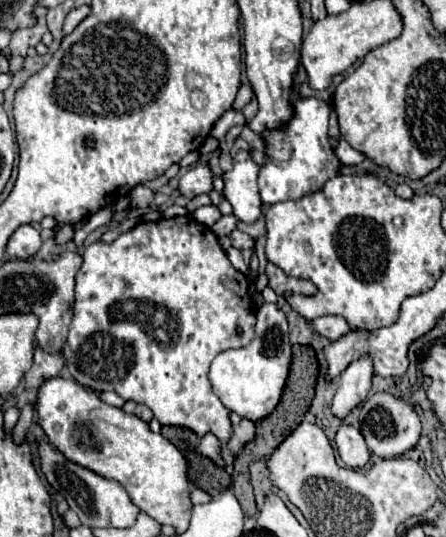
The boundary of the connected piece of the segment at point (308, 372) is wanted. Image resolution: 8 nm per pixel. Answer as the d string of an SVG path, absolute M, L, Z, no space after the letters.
M293 345L293 361L291 361L291 371L287 377L287 385L285 385L285 393L281 397L281 403L277 405L277 409L273 411L273 415L265 417L261 423L257 423L257 437L253 443L245 445L245 449L237 455L235 459L235 471L233 471L233 491L235 497L239 499L245 515L255 515L257 507L255 507L255 499L253 499L253 487L249 483L249 465L253 461L259 459L267 459L301 423L301 419L305 417L305 413L311 407L313 395L315 395L315 383L317 383L317 375L319 375L319 361L315 357L315 349L309 345Z

